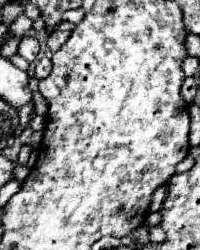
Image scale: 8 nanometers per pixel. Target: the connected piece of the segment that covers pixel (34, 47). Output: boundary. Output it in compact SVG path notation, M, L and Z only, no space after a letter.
M24 37L22 43L20 43L20 47L18 47L18 53L20 53L26 61L34 63L36 57L38 57L38 53L40 53L40 45L38 45L38 41L36 41L34 37Z

